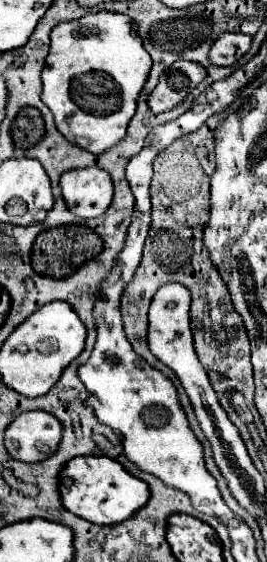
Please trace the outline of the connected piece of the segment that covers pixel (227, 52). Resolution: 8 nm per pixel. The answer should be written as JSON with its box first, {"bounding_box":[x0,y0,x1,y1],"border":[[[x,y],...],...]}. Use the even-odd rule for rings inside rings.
{"bounding_box":[209,33,251,67],"border":[[[225,33],[221,35],[211,51],[209,51],[209,61],[219,67],[229,67],[235,65],[251,47],[251,37],[241,35],[241,33]]]}

